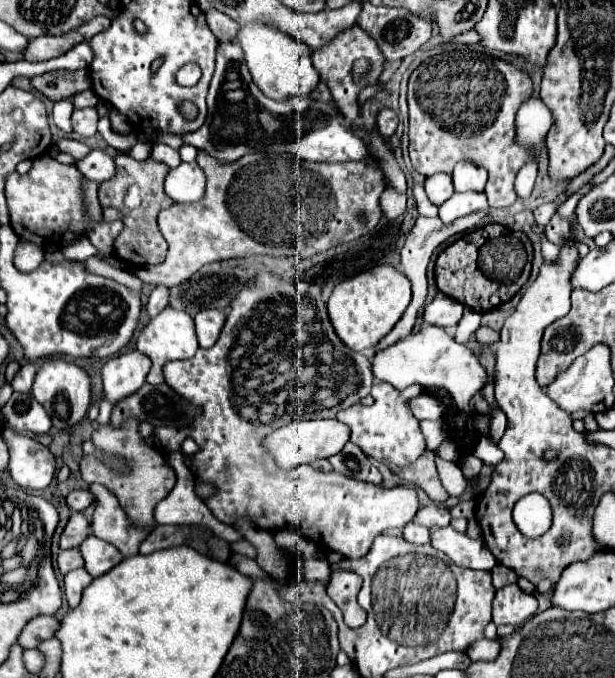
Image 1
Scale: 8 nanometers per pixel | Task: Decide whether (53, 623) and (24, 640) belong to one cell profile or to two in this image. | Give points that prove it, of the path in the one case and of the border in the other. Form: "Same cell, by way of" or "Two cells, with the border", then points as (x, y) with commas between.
Same cell, by way of (36, 623)

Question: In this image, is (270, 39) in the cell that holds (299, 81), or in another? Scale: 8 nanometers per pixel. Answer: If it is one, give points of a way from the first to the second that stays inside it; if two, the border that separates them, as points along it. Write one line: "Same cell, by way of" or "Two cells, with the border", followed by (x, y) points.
Same cell, by way of (284, 61)

